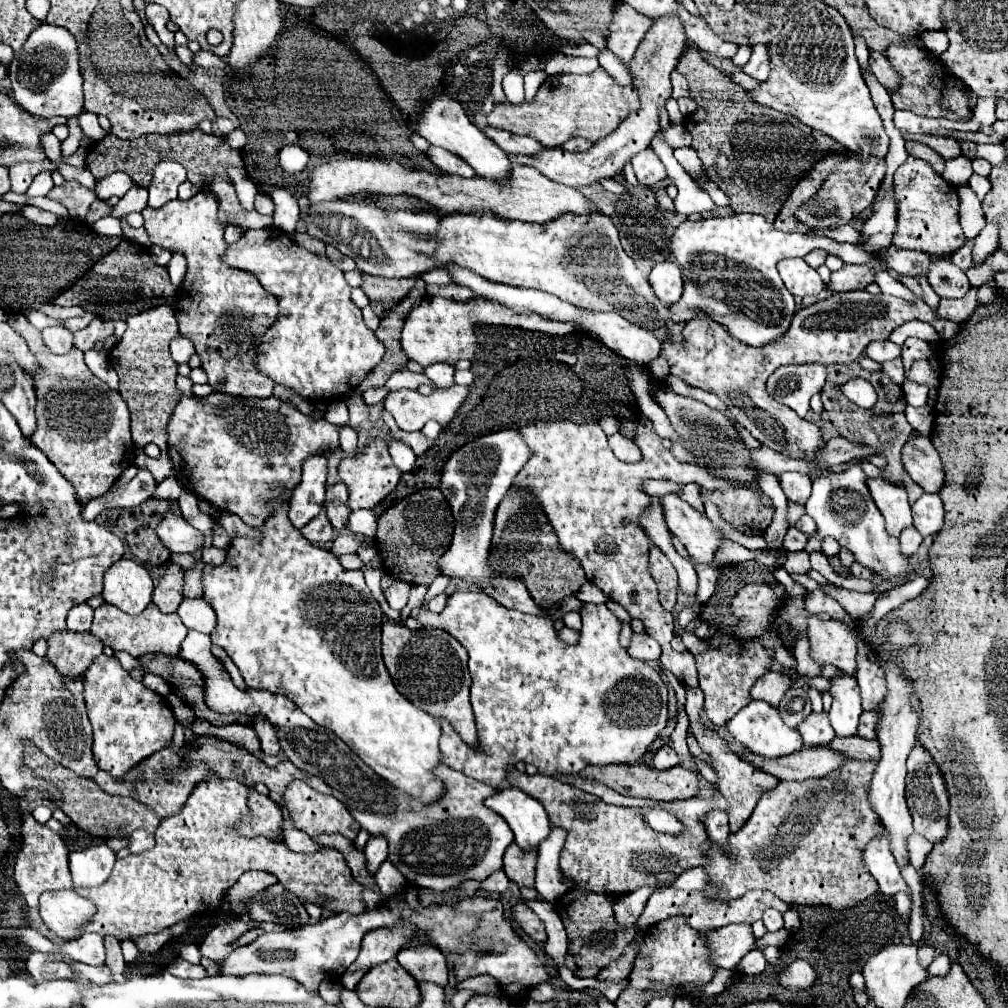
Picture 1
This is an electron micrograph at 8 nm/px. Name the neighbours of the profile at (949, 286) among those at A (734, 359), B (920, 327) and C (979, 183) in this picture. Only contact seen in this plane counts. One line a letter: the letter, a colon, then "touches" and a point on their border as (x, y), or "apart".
A: touches (957, 298)
B: apart
C: apart

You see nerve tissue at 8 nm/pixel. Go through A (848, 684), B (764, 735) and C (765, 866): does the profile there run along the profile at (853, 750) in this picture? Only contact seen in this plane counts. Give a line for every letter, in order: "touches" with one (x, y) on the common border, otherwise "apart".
A: touches (845, 736)
B: apart
C: touches (850, 758)

